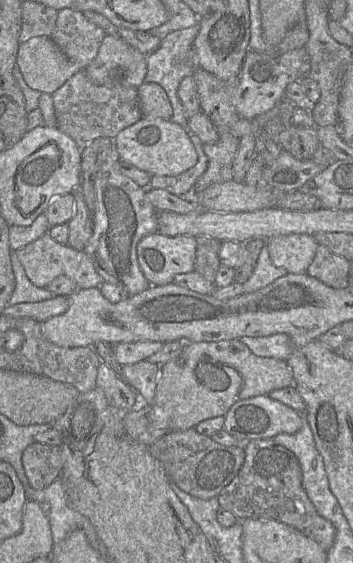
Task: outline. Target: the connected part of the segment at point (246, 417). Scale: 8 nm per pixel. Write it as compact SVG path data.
M261 395L236 402L224 418L223 430L244 444L251 440L273 439L282 433L296 433L302 426L303 414L271 399L268 395Z

